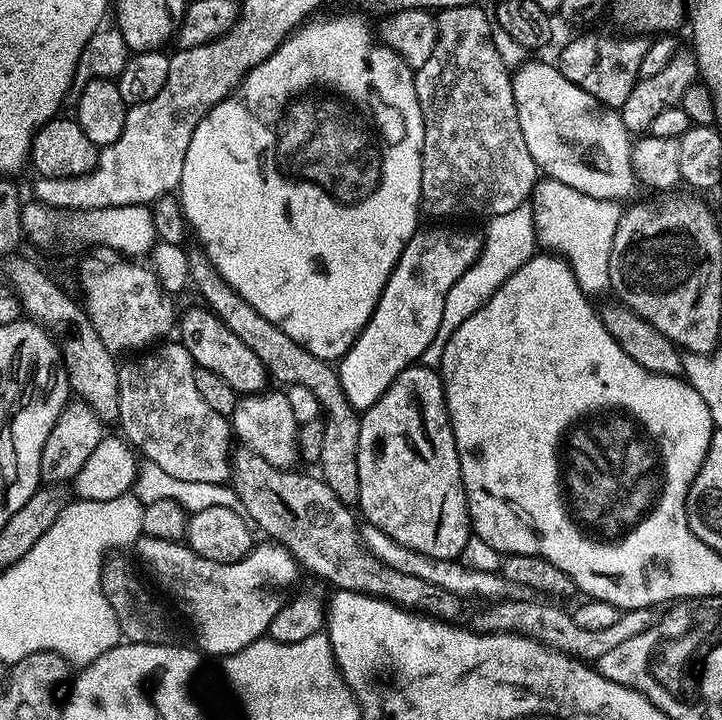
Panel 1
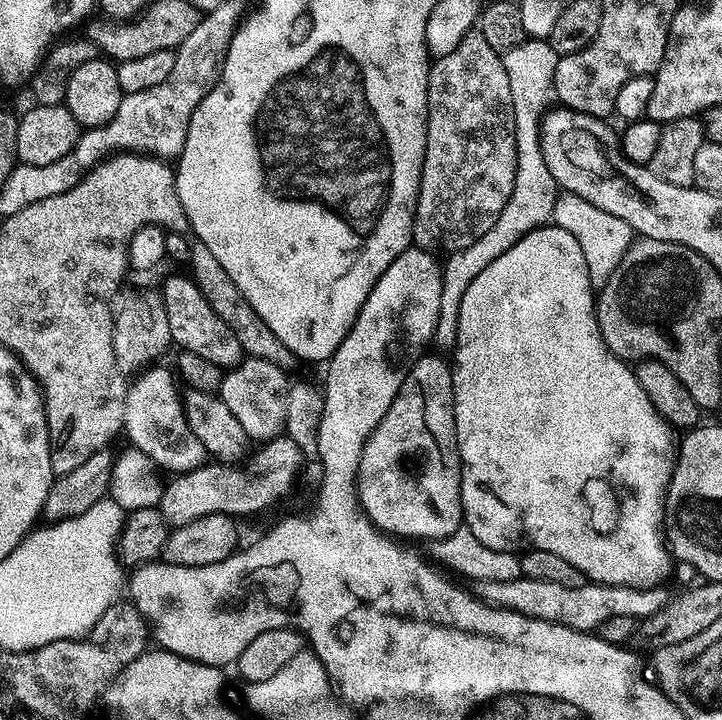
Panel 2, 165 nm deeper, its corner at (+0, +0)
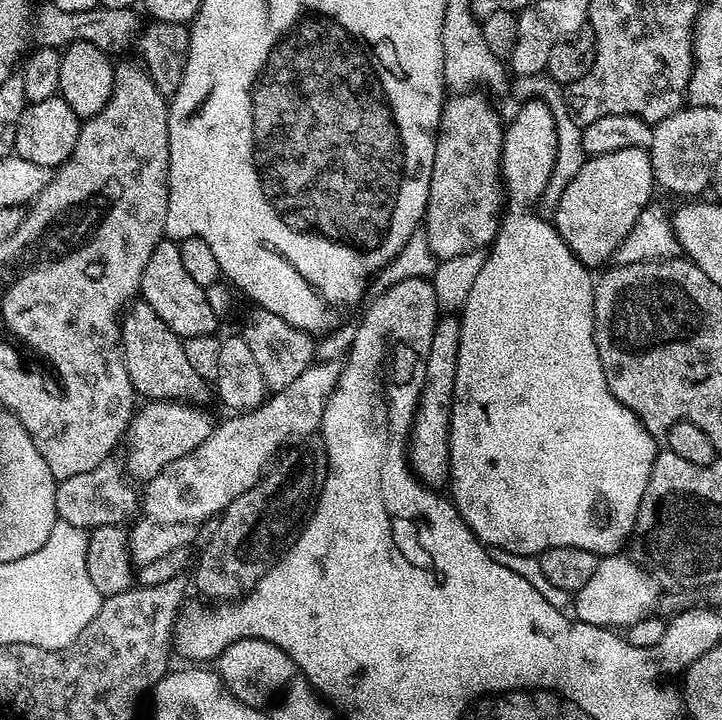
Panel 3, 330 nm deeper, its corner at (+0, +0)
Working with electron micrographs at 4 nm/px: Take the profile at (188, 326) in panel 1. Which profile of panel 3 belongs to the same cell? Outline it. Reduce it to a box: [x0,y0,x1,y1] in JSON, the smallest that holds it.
[139,238,217,338]

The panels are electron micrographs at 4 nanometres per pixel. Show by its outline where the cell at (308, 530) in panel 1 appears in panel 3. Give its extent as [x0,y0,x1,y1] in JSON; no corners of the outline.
[120,298,214,406]

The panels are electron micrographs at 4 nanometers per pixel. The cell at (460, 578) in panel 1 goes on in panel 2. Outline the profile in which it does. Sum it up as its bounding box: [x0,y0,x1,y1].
[479,578,670,633]

